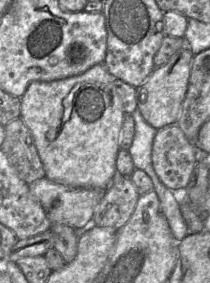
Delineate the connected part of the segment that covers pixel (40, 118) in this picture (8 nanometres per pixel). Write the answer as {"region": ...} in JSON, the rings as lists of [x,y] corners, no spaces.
{"region":[[[103,63],[82,74],[60,80],[31,82],[21,97],[20,118],[31,133],[45,177],[70,186],[106,190],[117,176],[116,158],[125,112],[115,91],[115,78]]]}

